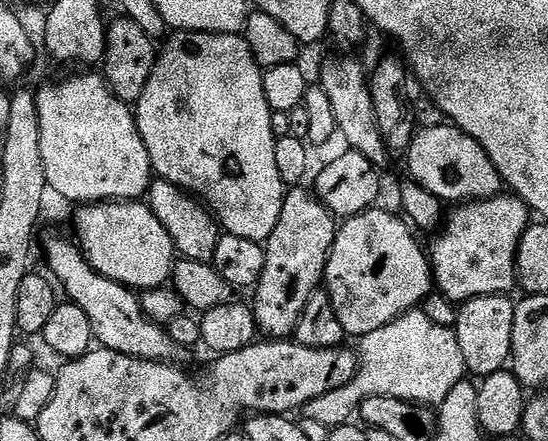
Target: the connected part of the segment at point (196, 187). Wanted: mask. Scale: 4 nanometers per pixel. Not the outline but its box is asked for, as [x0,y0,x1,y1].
[136,32,288,242]

